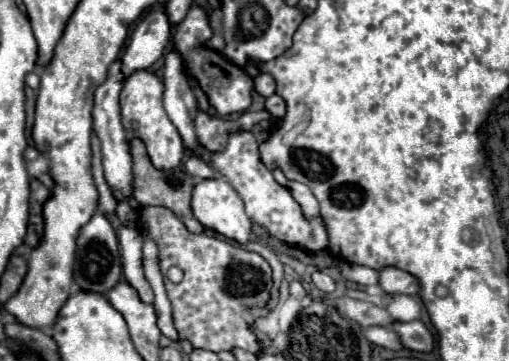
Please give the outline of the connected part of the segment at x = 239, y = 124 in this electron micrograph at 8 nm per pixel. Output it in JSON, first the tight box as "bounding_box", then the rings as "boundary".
{"bounding_box":[195,110,269,152],"boundary":[[[259,110],[259,112],[243,112],[237,120],[225,120],[217,116],[209,116],[205,112],[197,112],[195,116],[195,130],[199,136],[201,146],[205,146],[209,152],[219,152],[227,146],[227,138],[233,132],[251,132],[255,124],[269,120],[269,112]]]}

